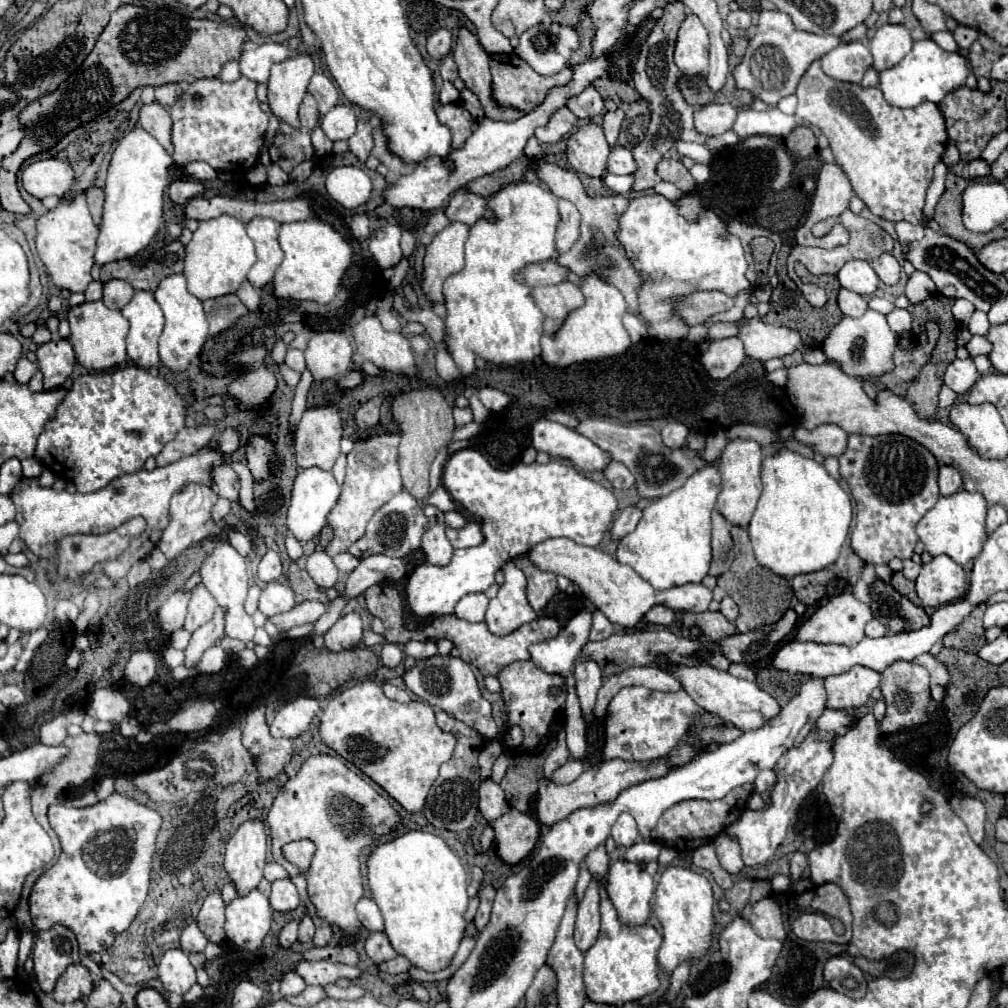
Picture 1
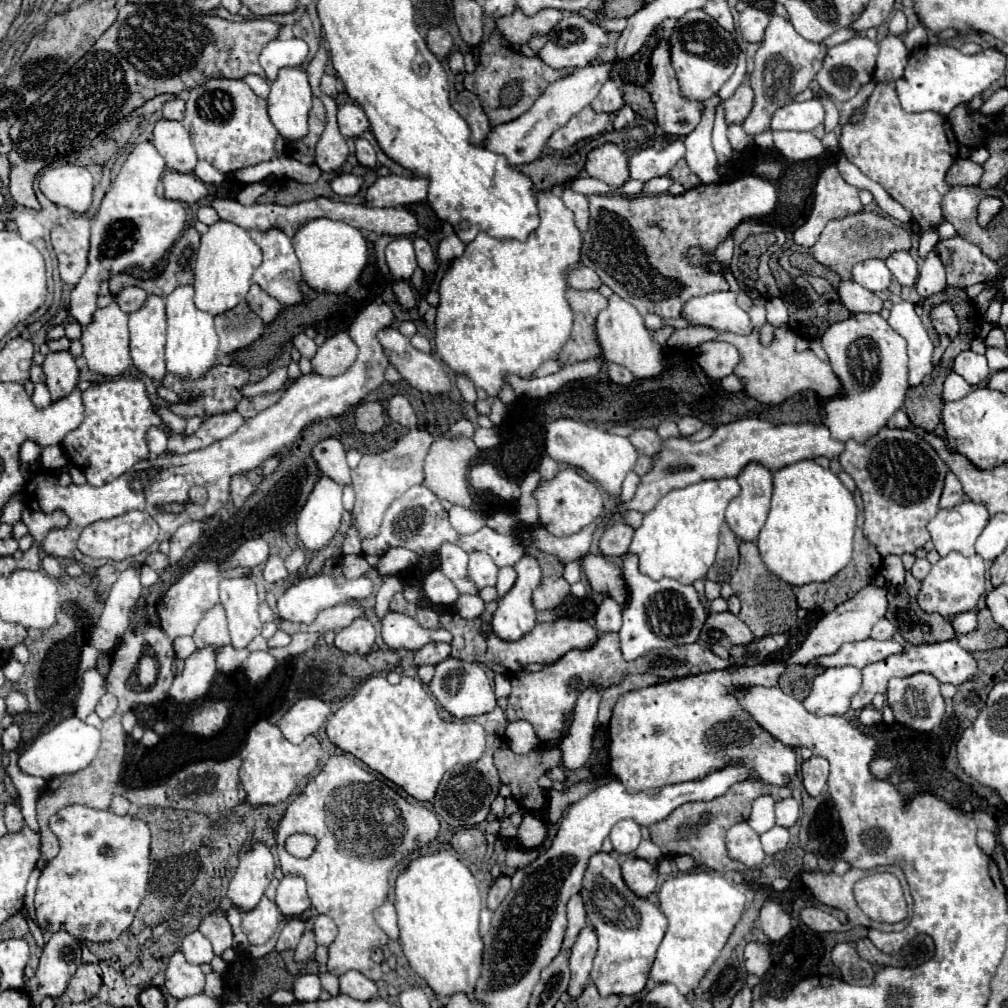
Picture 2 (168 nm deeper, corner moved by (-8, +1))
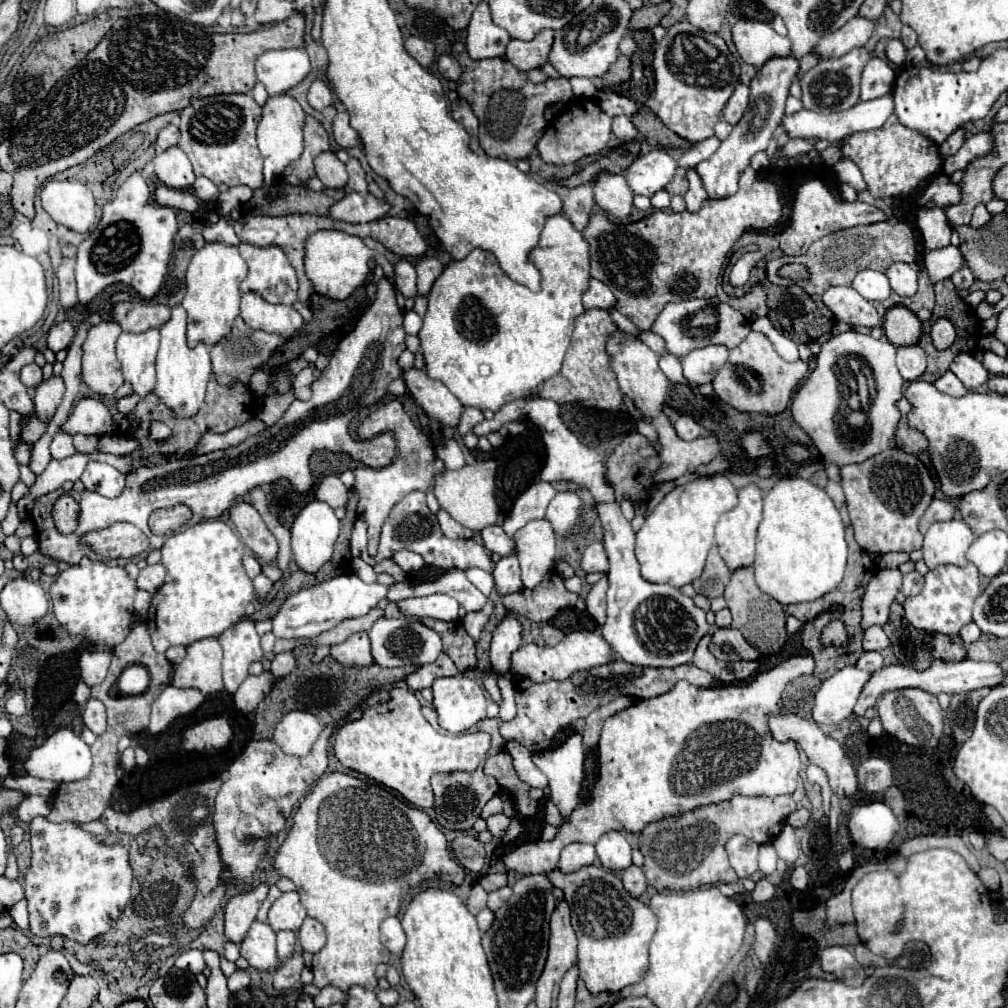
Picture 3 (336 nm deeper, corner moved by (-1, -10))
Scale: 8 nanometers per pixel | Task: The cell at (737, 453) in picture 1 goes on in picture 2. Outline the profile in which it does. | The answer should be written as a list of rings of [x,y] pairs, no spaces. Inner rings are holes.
[[[748,464],[736,480],[742,492],[728,504],[726,522],[738,540],[756,542],[770,510],[772,472],[760,464]]]

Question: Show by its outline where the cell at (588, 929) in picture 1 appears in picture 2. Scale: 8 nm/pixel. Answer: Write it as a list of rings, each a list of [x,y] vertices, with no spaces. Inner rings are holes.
[[[586,926],[572,948],[572,956],[568,960],[570,966],[570,984],[568,984],[568,996],[578,998],[582,994],[582,988],[590,982],[590,970],[592,960],[598,950],[598,938],[592,926]]]

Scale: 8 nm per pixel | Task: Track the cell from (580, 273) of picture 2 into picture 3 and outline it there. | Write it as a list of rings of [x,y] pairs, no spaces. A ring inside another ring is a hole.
[[[591,279],[589,287],[583,293],[583,307],[585,309],[593,309],[593,307],[609,309],[609,307],[613,307],[613,303],[615,303],[615,299],[613,299],[613,293],[609,291],[609,287],[605,287],[597,279]]]

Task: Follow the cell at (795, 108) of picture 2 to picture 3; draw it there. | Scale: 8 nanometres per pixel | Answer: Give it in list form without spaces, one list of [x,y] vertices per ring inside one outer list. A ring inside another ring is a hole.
[[[885,95],[881,99],[873,101],[861,101],[849,111],[839,111],[839,113],[815,113],[809,109],[801,109],[793,115],[785,115],[781,121],[781,127],[789,139],[827,139],[827,141],[837,141],[837,139],[847,139],[857,131],[867,131],[867,129],[879,129],[885,119],[893,113],[893,99],[891,95]]]

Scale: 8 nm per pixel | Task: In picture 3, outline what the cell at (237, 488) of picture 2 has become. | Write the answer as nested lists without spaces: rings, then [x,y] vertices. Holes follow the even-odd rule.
[[[239,503],[229,509],[229,521],[245,541],[245,545],[253,551],[255,557],[263,561],[275,561],[277,557],[277,541],[263,523],[261,515],[249,503]]]

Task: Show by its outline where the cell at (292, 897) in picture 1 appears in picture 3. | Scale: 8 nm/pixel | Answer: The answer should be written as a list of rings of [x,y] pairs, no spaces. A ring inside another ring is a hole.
[[[295,891],[291,893],[283,893],[269,909],[269,925],[275,931],[281,929],[291,929],[297,931],[303,923],[303,919],[307,917],[305,907],[299,901],[299,895]]]

